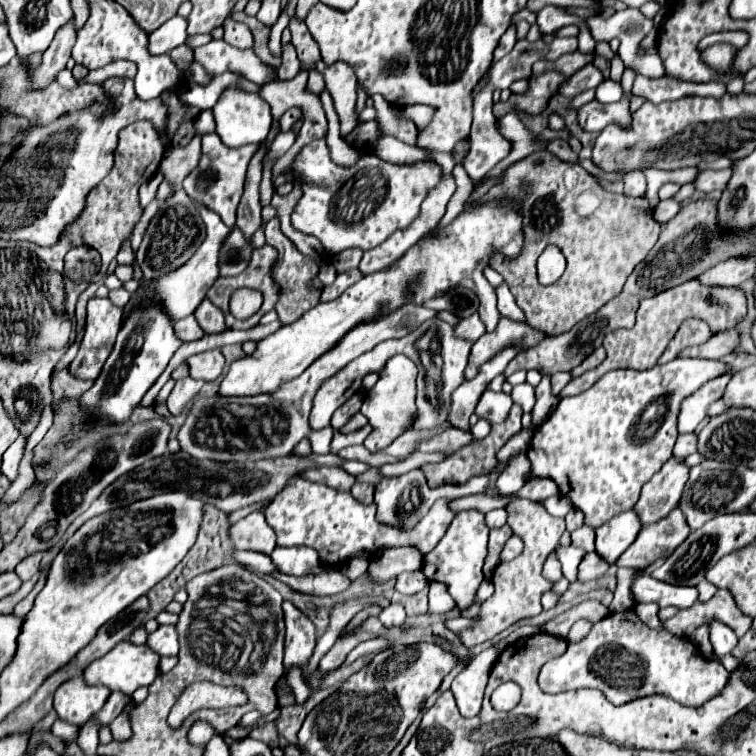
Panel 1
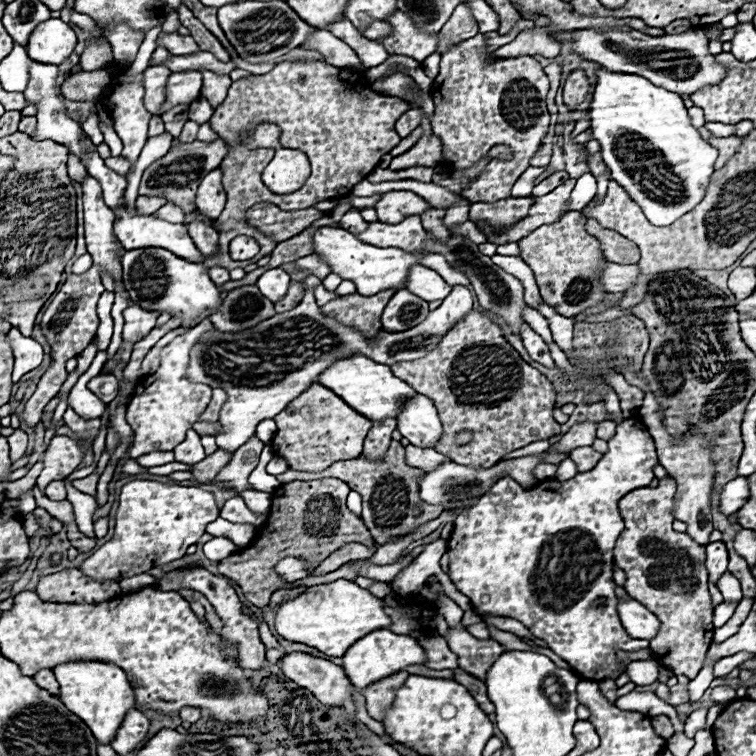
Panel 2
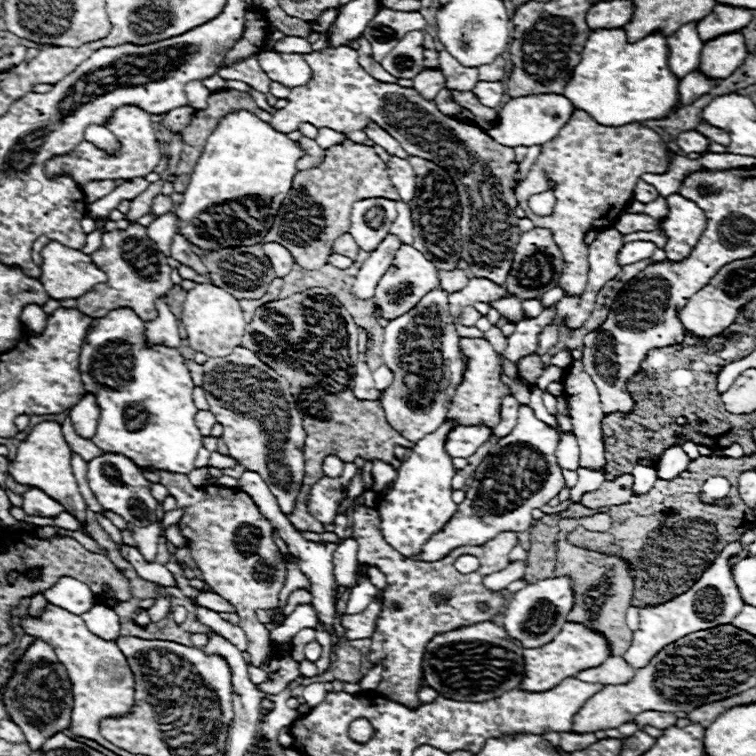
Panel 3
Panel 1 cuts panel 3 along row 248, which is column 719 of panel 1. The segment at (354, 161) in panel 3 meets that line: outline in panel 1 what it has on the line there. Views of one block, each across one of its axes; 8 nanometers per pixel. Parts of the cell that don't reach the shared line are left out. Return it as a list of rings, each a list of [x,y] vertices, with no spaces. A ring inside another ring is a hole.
[[[698,280],[684,282],[676,288],[664,290],[652,298],[646,298],[640,302],[640,308],[636,312],[636,324],[628,330],[616,330],[606,334],[604,338],[604,348],[608,352],[606,360],[596,368],[580,378],[574,378],[560,396],[572,396],[580,394],[586,388],[590,388],[602,374],[616,370],[616,368],[634,368],[634,370],[648,370],[652,368],[660,354],[666,350],[668,342],[674,338],[678,326],[686,318],[700,318],[710,324],[714,332],[724,332],[734,328],[742,318],[746,316],[746,298],[740,288],[706,288]]]

